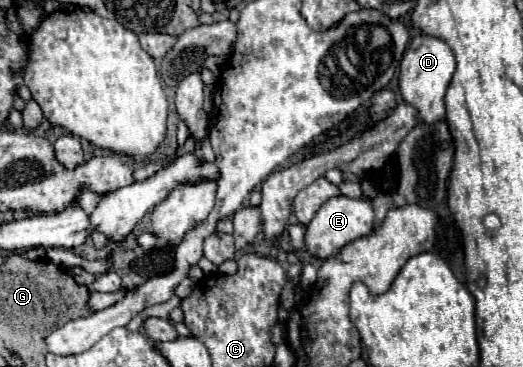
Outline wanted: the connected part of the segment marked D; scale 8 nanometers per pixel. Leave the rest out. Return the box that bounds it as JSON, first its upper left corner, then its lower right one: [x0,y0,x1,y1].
[398,34,456,124]

